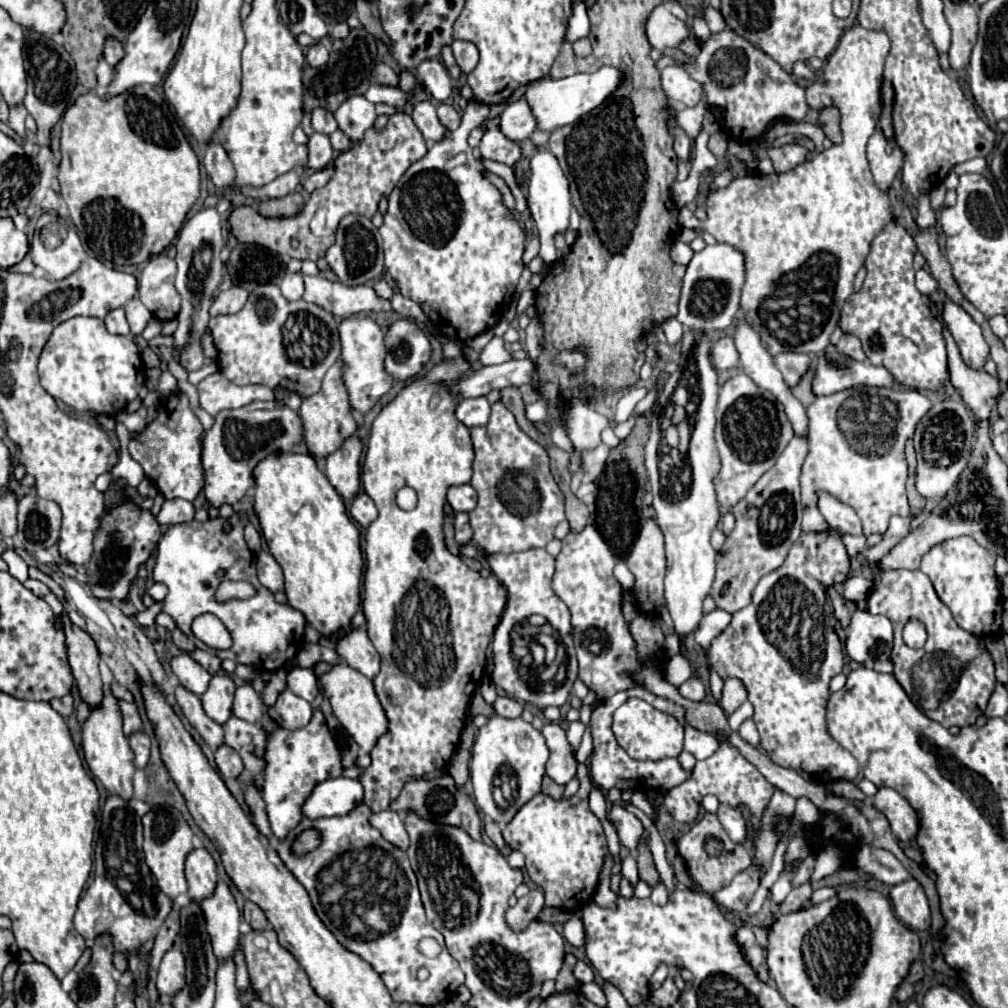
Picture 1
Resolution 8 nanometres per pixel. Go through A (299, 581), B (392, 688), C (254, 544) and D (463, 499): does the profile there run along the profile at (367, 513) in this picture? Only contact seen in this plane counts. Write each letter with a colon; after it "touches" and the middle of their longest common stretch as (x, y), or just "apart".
A: touches (352, 519)
B: touches (374, 504)
C: apart
D: apart

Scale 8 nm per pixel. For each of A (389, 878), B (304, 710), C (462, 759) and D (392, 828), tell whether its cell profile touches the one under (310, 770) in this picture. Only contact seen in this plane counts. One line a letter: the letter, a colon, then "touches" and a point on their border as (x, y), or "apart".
A: touches (291, 830)
B: touches (297, 728)
C: apart
D: apart

